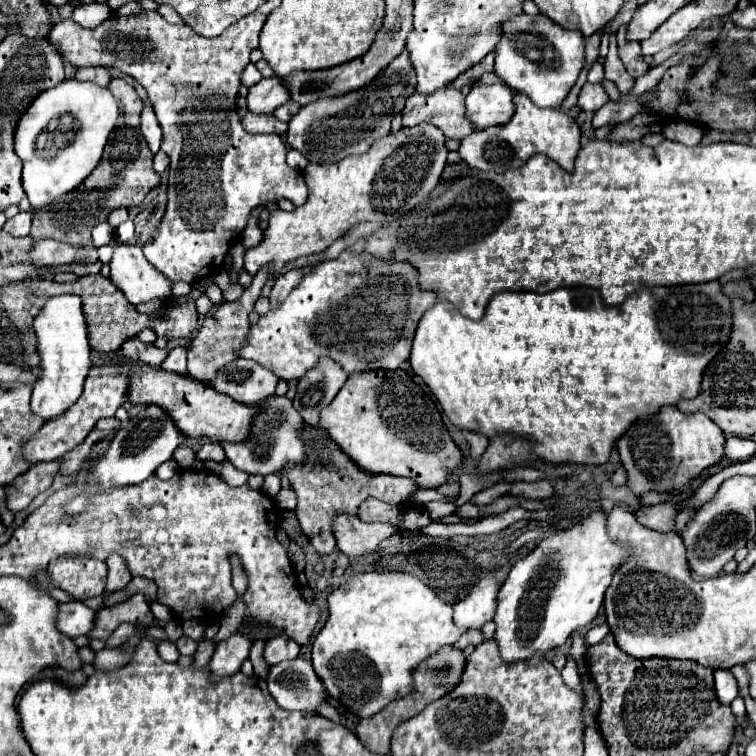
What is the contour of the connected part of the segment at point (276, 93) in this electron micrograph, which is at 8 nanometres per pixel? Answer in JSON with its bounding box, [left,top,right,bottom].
[247,75,291,113]

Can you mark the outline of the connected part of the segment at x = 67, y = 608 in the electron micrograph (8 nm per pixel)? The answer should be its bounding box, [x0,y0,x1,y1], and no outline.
[57,601,95,635]

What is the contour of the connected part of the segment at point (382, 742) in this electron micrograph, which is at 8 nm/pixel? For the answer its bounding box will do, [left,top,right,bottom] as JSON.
[355,645,465,755]

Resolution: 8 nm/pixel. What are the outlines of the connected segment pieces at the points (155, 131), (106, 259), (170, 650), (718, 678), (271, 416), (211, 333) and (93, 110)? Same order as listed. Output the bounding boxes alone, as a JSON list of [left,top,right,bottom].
[[141,105,161,153],[97,237,120,264],[157,641,179,663],[715,669,739,705],[221,395,307,475],[187,267,271,383],[15,81,119,213]]

